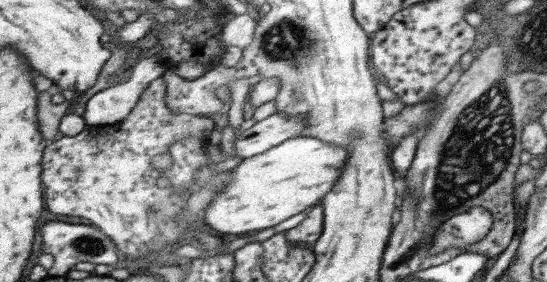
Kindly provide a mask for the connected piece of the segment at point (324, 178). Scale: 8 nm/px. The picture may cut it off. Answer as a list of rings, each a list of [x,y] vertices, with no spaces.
[[[299,136],[265,153],[243,159],[233,169],[232,181],[206,209],[203,223],[219,236],[242,236],[250,231],[259,233],[277,227],[298,213],[309,211],[324,201],[344,173],[349,153],[345,147],[337,146],[317,136]]]

